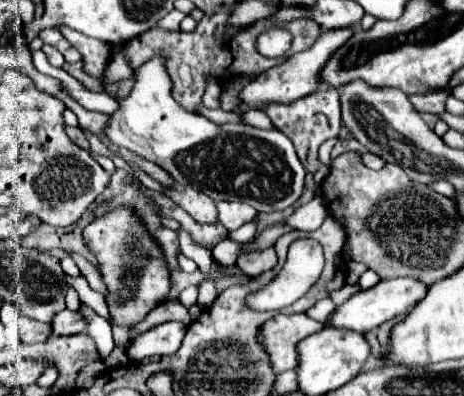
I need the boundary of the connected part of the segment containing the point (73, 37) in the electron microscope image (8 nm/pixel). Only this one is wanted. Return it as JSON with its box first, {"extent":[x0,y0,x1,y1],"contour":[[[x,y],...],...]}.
{"extent":[60,27,110,79],"contour":[[[60,27],[60,31],[64,31],[64,37],[82,53],[86,73],[100,79],[102,73],[104,73],[104,67],[108,65],[108,57],[110,57],[108,43],[96,41],[96,39],[86,37],[82,33],[76,33],[76,31],[68,29],[68,27]]]}

